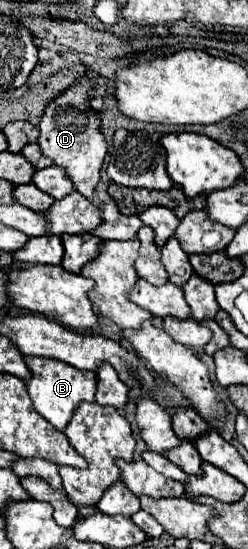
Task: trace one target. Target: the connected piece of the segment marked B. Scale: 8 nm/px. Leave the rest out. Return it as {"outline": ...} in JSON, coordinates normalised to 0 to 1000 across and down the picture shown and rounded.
{"outline":[[[105,652],[105,663],[129,674],[129,689],[105,696],[113,718],[137,732],[137,743],[234,783],[258,783],[315,743],[323,732],[379,732],[387,714],[387,678],[339,678],[315,670],[290,670],[266,659],[210,656],[210,652]]]}

